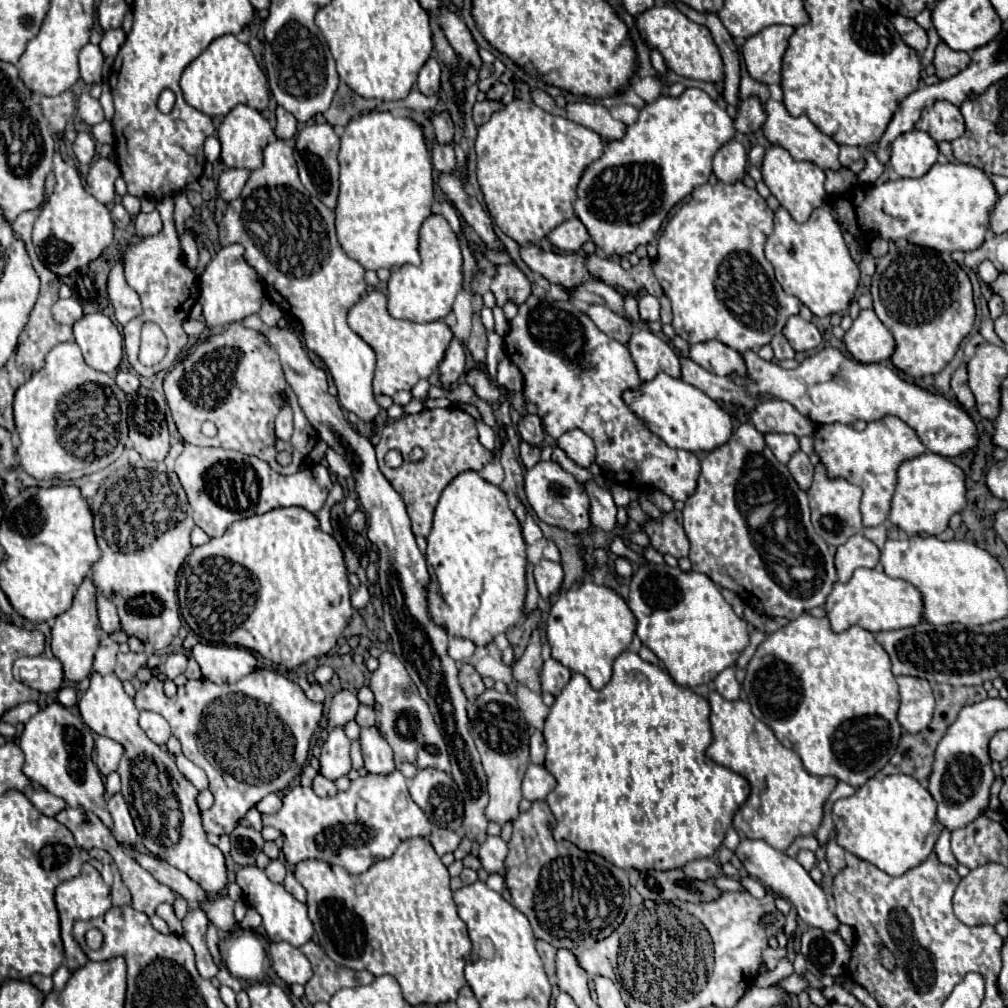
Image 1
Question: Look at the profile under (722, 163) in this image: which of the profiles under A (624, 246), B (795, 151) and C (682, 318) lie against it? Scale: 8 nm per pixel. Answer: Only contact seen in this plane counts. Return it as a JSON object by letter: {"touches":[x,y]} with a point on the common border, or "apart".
{"A":{"touches":[717,150]},"B":"apart","C":{"touches":[729,183]}}

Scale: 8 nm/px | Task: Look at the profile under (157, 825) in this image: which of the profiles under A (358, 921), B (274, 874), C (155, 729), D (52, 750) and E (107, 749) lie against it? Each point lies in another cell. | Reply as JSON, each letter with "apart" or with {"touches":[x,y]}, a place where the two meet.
{"A":"apart","B":"apart","C":{"touches":[145,732]},"D":{"touches":[85,723]},"E":{"touches":[117,743]}}

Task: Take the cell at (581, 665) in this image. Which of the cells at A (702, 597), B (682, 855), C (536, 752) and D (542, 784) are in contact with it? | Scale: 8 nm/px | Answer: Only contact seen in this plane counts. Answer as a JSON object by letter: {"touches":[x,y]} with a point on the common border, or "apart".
{"A":{"touches":[631,613]},"B":{"touches":[607,682]},"C":"apart","D":"apart"}

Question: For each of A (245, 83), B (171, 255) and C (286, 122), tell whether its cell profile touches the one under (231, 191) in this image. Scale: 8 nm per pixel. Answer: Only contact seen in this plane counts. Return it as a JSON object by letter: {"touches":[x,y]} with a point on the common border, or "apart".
{"A":"apart","B":"apart","C":"apart"}

